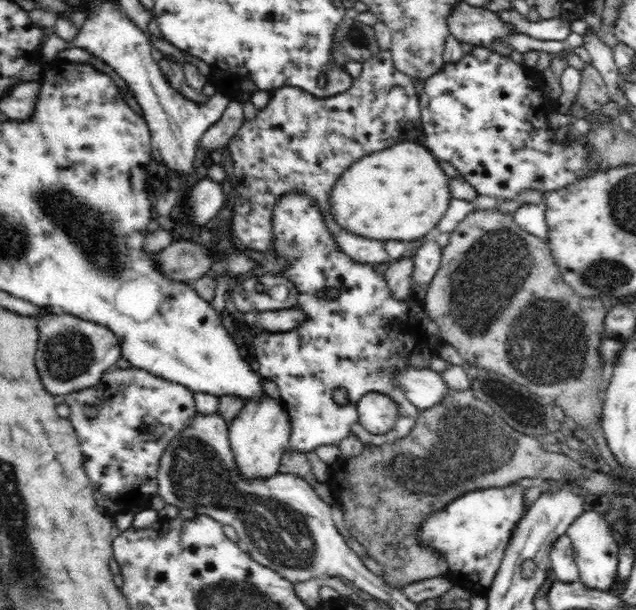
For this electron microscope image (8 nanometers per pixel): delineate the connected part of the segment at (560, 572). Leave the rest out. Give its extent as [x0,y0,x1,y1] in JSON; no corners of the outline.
[550,534,579,583]

